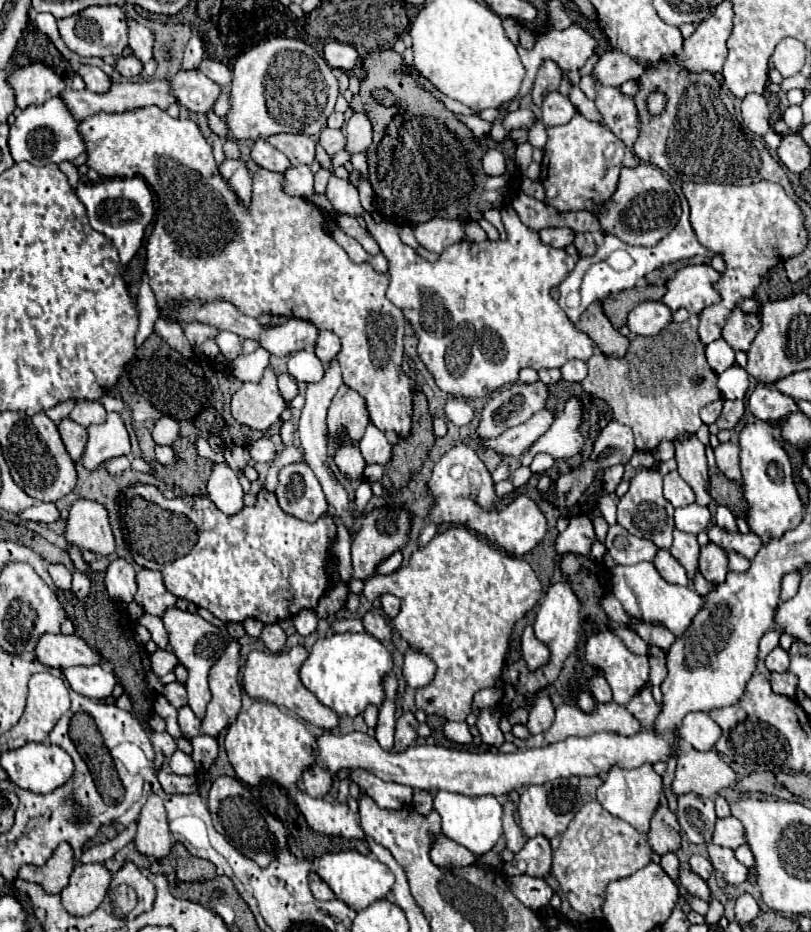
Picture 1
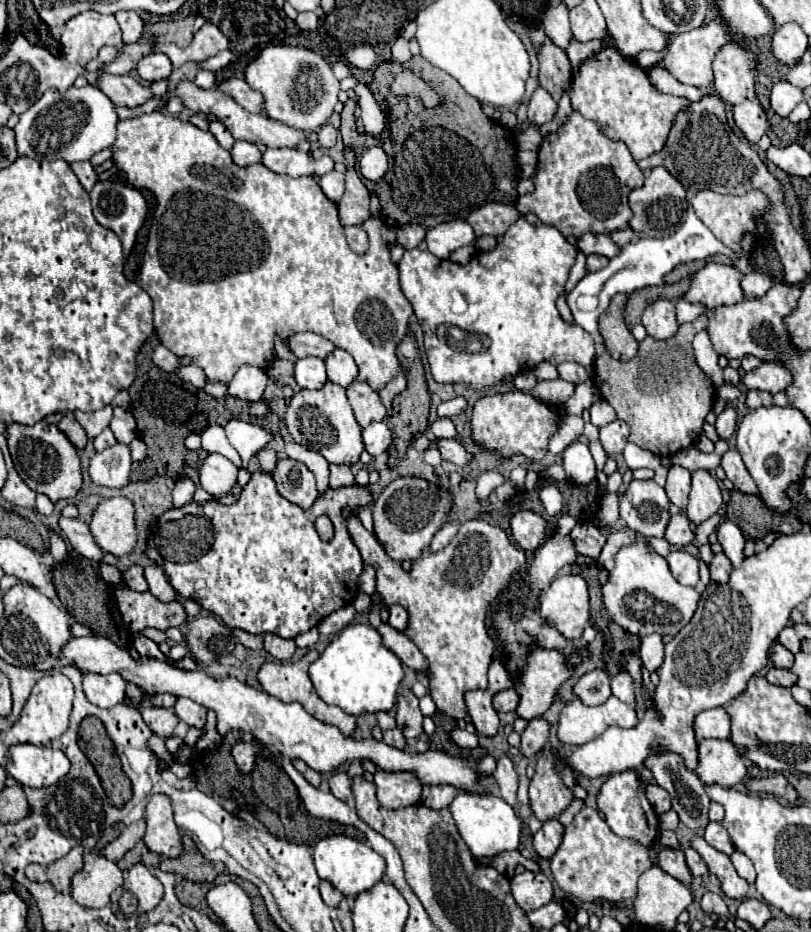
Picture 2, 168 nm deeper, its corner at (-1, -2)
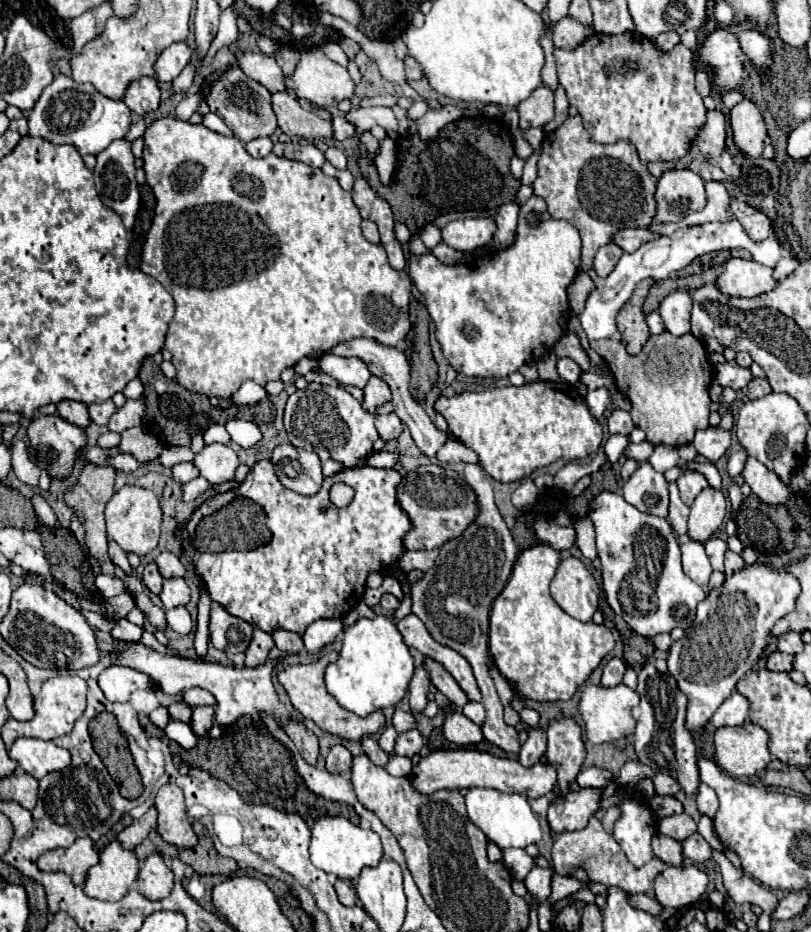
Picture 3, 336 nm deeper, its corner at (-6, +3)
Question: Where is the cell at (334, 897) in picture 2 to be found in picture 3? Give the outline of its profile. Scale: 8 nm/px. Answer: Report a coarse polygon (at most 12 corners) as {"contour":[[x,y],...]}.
{"contour":[[338,879],[336,893],[342,905],[356,903],[352,883]]}

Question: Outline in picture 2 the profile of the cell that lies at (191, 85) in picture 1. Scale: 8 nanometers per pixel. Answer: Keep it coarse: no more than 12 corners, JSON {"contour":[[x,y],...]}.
{"contour":[[231,78],[217,88],[245,110],[263,114],[263,94]]}

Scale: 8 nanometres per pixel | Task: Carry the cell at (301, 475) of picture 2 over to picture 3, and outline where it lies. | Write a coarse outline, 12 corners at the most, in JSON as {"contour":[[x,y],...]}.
{"contour":[[278,445],[272,465],[284,487],[316,495],[322,469],[316,453]]}

